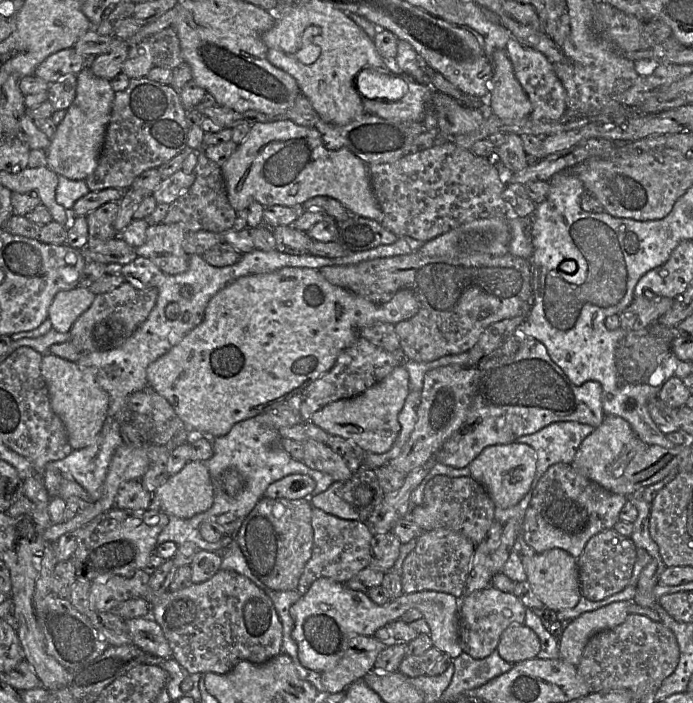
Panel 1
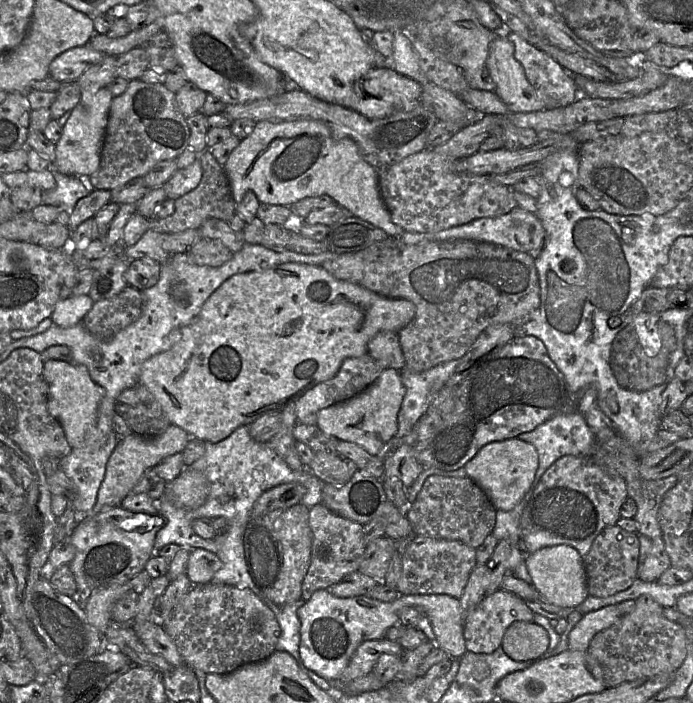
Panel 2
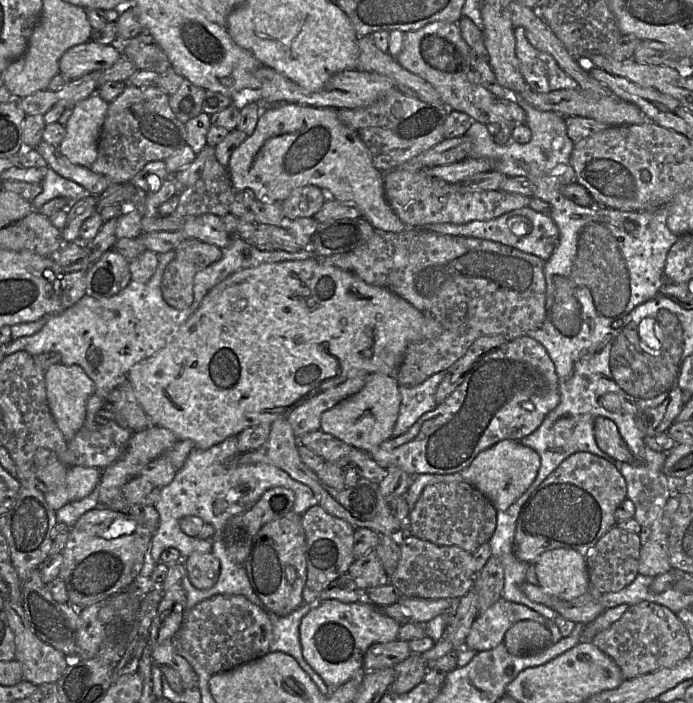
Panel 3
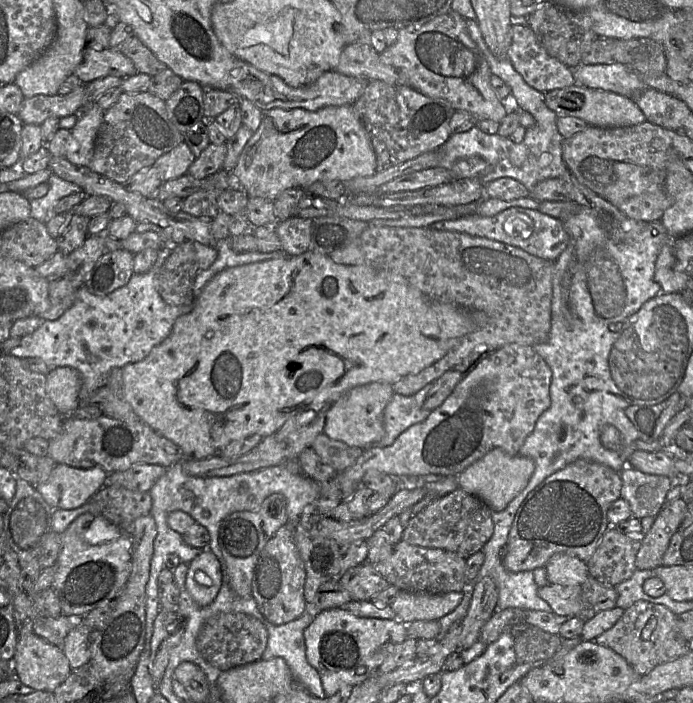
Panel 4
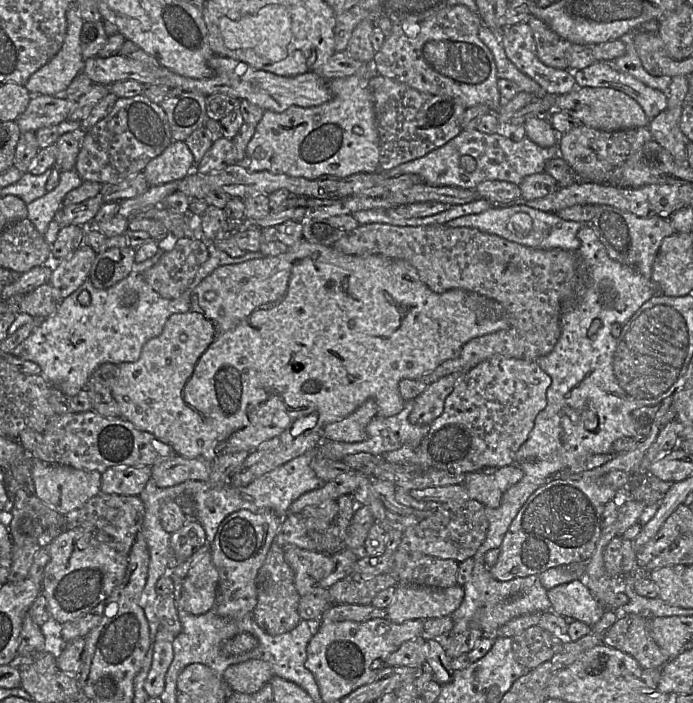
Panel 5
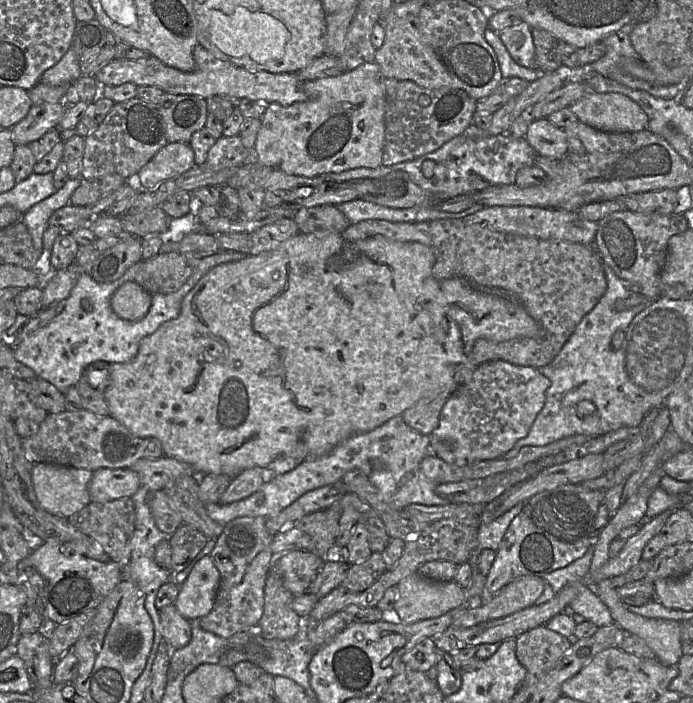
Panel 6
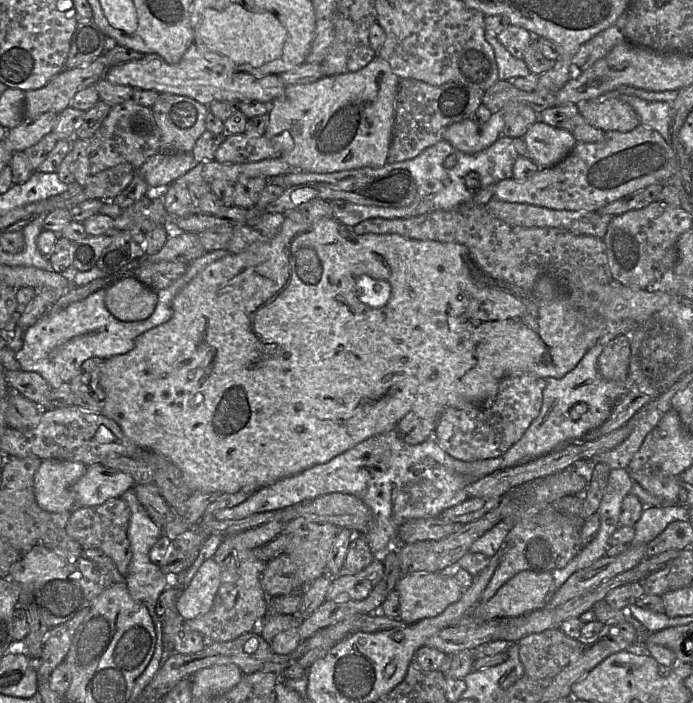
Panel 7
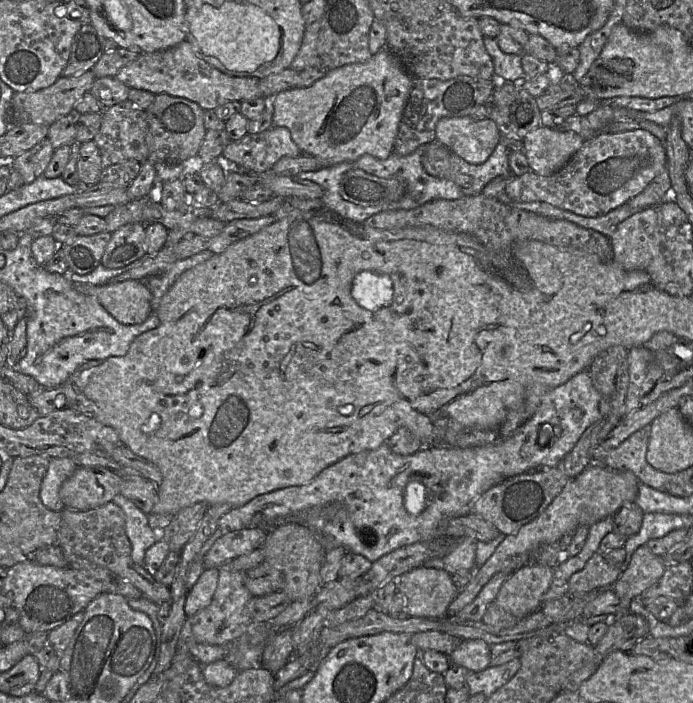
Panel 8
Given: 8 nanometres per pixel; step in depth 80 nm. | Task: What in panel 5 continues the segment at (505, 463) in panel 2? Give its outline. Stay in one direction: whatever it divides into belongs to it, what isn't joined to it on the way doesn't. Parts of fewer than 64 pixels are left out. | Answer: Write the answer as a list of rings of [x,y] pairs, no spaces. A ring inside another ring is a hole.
[[[517,464],[499,467],[492,474],[474,471],[466,474],[463,485],[471,499],[485,507],[500,506],[503,494],[524,477],[524,472]]]

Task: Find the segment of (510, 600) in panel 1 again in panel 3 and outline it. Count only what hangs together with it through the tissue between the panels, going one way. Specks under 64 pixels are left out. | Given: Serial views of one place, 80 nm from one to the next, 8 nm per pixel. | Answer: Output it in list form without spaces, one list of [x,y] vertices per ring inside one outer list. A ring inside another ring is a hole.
[[[500,598],[478,614],[467,635],[465,646],[477,652],[491,650],[504,641],[505,633],[514,623],[524,620],[542,625],[548,621],[525,605]]]

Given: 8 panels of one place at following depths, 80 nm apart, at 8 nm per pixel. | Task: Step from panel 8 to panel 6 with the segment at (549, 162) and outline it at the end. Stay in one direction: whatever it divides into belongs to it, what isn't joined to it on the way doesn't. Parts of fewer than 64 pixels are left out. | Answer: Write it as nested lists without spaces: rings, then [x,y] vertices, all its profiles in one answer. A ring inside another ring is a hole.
[[[547,118],[531,121],[524,138],[538,156],[561,160],[568,153],[564,130],[554,126]]]

